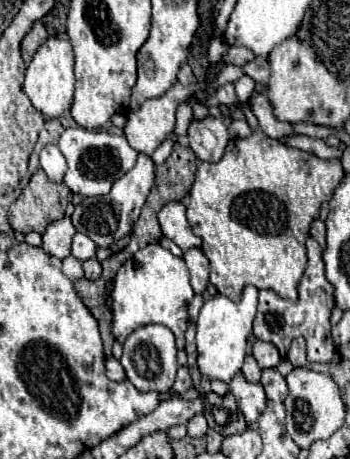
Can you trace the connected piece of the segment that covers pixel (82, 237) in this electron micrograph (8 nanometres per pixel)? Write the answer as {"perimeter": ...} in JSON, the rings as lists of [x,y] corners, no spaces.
{"perimeter":[[[75,233],[73,251],[71,251],[73,257],[77,257],[79,261],[85,261],[85,259],[95,257],[95,251],[97,251],[97,245],[85,233]]]}

